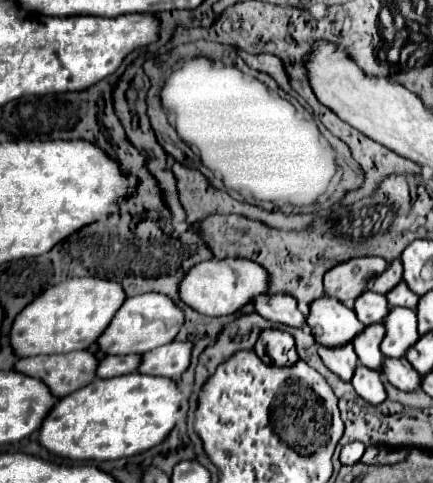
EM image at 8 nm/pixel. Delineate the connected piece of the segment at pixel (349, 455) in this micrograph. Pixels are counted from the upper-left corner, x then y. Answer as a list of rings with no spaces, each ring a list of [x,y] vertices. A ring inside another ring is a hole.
[[[351,442],[351,444],[343,446],[339,460],[341,460],[341,464],[357,464],[361,460],[363,452],[365,452],[365,446],[361,442]]]

